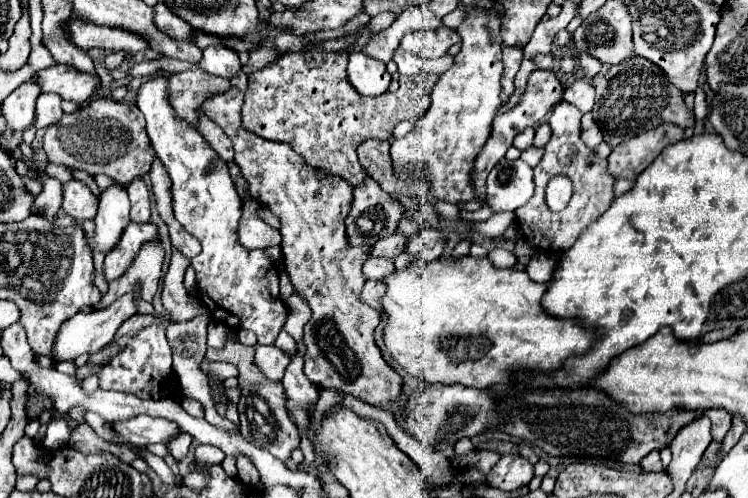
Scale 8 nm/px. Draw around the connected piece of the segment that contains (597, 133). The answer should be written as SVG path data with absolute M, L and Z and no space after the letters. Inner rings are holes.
M590 112L584 114L584 118L582 118L582 138L584 138L586 146L592 148L592 150L594 150L600 142L604 142L604 134L602 134L602 130L598 128L598 124L594 122L594 118L592 118Z

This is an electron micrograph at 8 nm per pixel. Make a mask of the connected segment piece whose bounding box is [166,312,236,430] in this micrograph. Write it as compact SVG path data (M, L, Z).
M204 312L204 314L192 318L188 322L170 322L166 326L166 338L168 338L168 344L172 348L172 356L174 356L174 372L178 376L182 396L190 396L194 400L200 400L204 404L208 422L212 422L214 426L224 426L226 430L228 430L228 426L232 426L236 430L236 426L232 422L228 422L228 418L218 416L214 402L212 402L212 394L210 394L206 374L200 370L200 364L202 364L204 354L206 354L206 326L208 326L208 322L210 322L210 316Z

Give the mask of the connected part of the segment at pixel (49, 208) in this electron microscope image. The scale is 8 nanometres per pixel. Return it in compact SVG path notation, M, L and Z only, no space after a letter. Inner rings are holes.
M46 178L42 194L36 196L34 214L40 214L48 220L54 220L60 206L62 206L62 182L58 182L56 178Z

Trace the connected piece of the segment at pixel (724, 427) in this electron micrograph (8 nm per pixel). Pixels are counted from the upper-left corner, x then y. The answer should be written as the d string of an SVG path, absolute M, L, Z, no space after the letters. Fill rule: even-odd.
M710 408L710 410L706 410L704 414L712 420L712 438L714 438L716 442L722 442L724 436L726 436L726 432L730 430L730 420L732 420L732 416L730 416L724 408Z

